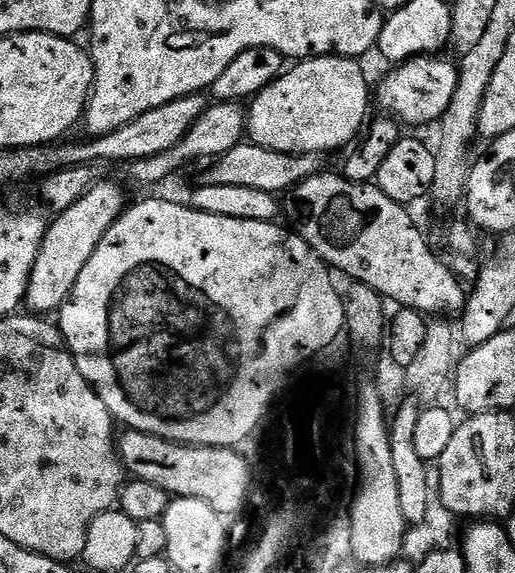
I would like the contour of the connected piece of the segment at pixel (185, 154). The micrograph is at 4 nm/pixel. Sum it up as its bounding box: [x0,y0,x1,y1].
[124,102,246,188]

